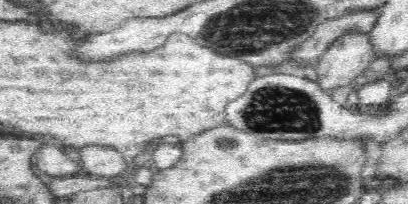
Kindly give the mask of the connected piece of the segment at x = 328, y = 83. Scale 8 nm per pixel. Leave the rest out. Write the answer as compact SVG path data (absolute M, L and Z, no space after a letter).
M347 33L329 46L314 64L321 90L331 94L333 89L343 85L357 87L354 79L377 57L369 38L365 33Z

